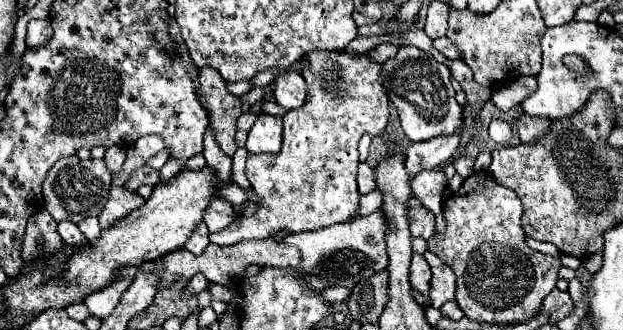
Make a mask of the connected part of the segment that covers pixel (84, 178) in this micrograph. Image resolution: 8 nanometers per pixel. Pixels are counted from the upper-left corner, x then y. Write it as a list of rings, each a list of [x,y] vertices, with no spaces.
[[[73,155],[59,159],[47,173],[47,179],[43,183],[43,203],[55,221],[69,219],[73,223],[79,223],[85,217],[101,213],[101,207],[105,207],[105,199],[109,195],[109,187],[111,187],[111,171],[107,169],[105,161],[95,159],[81,161],[79,157]]]

